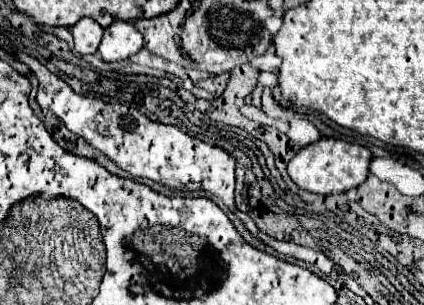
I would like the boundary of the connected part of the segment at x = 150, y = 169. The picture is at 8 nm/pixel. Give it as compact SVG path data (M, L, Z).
M30 62L30 70L34 70L34 74L40 82L38 104L42 108L54 112L68 130L82 136L92 148L100 150L104 156L108 156L114 164L118 164L130 176L148 178L148 180L158 182L158 184L175 181L188 190L199 189L202 186L206 192L212 192L214 196L218 196L244 222L248 232L252 236L256 236L258 240L262 240L266 246L272 246L280 254L294 256L296 260L314 264L326 276L336 276L340 272L338 266L332 260L328 260L322 252L314 252L314 250L310 250L306 246L300 246L300 244L294 244L294 242L280 242L280 240L274 240L268 234L260 232L256 228L256 224L252 222L252 218L236 208L236 204L234 204L236 160L226 150L222 150L218 146L210 146L206 142L198 142L192 136L180 132L176 126L166 126L166 124L160 124L160 122L152 122L132 106L106 104L100 98L80 96L62 78L52 74L40 62Z

